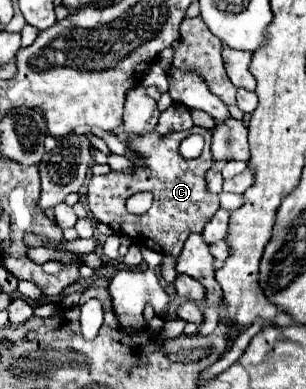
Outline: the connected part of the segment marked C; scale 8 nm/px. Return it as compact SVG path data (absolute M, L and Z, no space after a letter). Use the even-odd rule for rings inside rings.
M192 126L182 132L168 132L160 136L156 130L146 132L146 136L122 136L116 134L132 152L138 154L140 162L134 164L132 172L110 170L102 176L92 176L88 182L88 208L98 222L110 226L116 234L126 234L134 244L148 246L160 254L178 256L186 238L192 232L202 232L204 224L218 210L218 196L208 194L204 174L214 166L210 152L210 130ZM190 134L200 134L204 138L204 150L194 160L184 160L178 154L178 144ZM138 190L150 190L154 194L154 204L146 214L130 214L126 210L126 198Z

